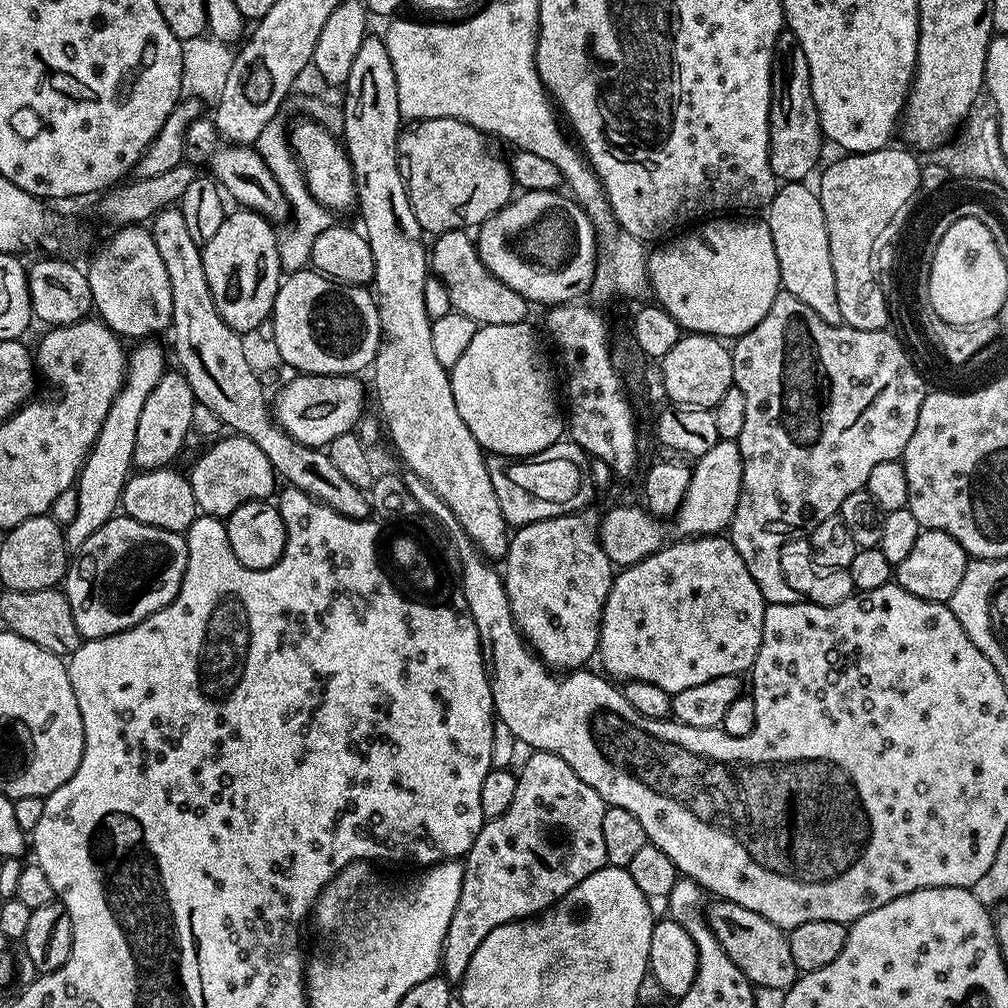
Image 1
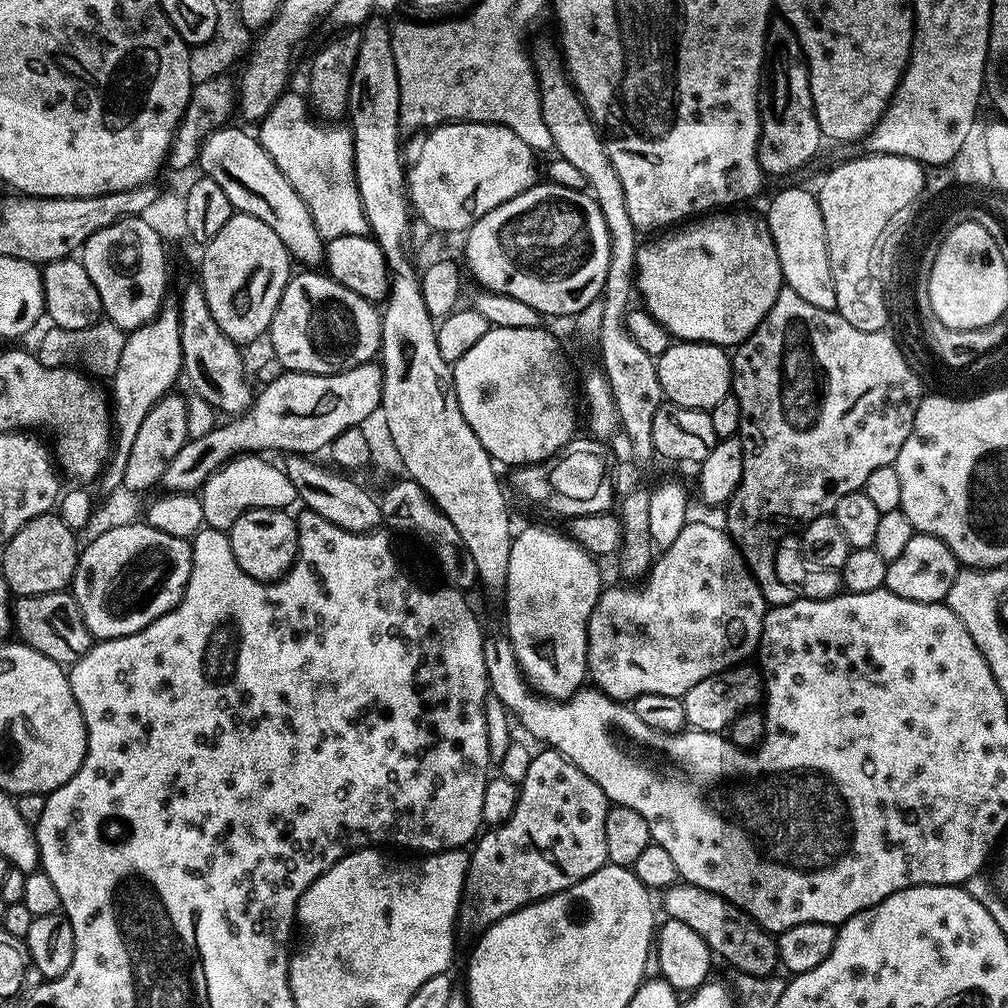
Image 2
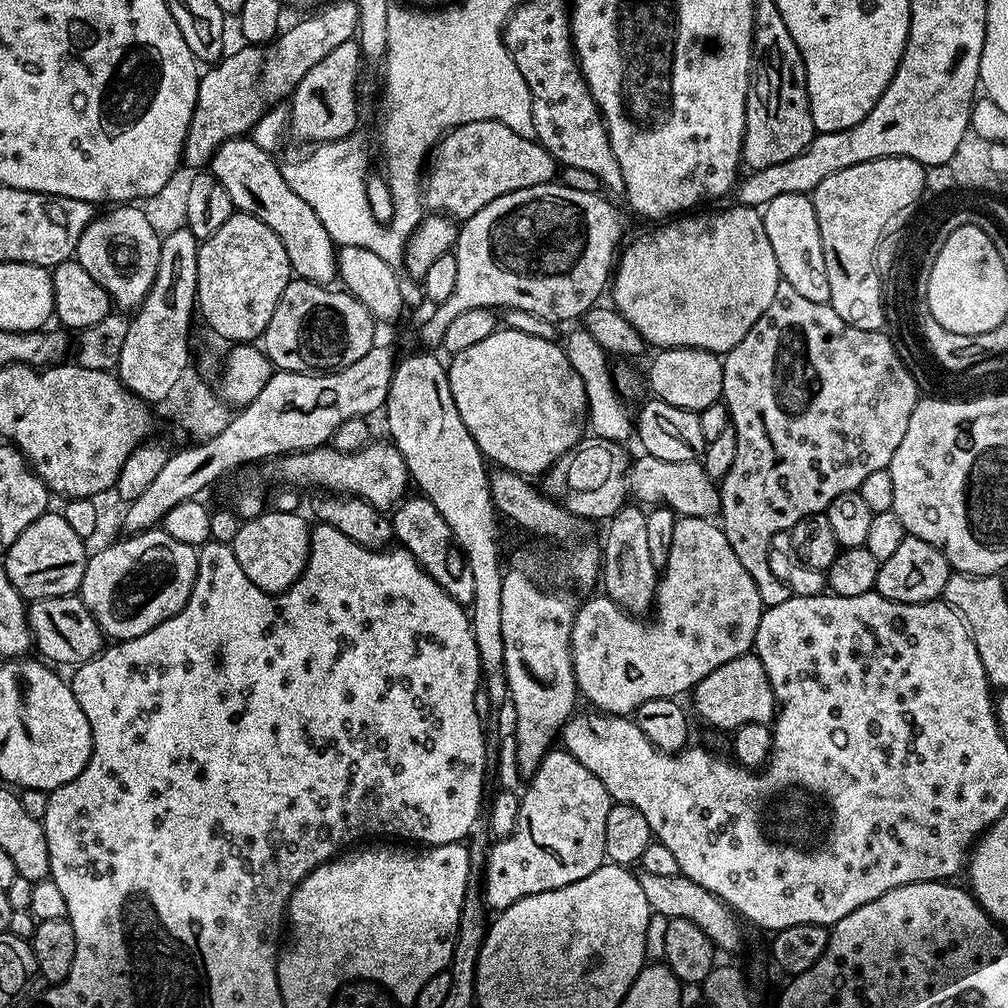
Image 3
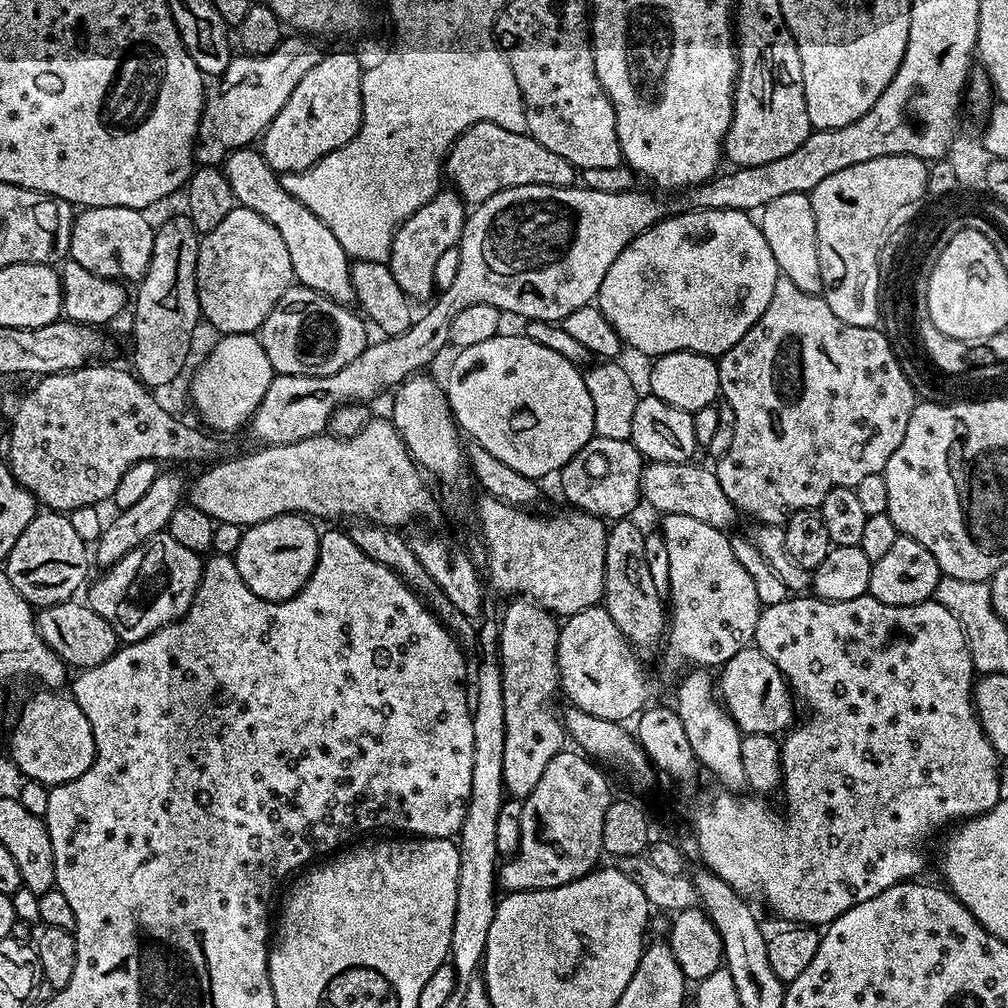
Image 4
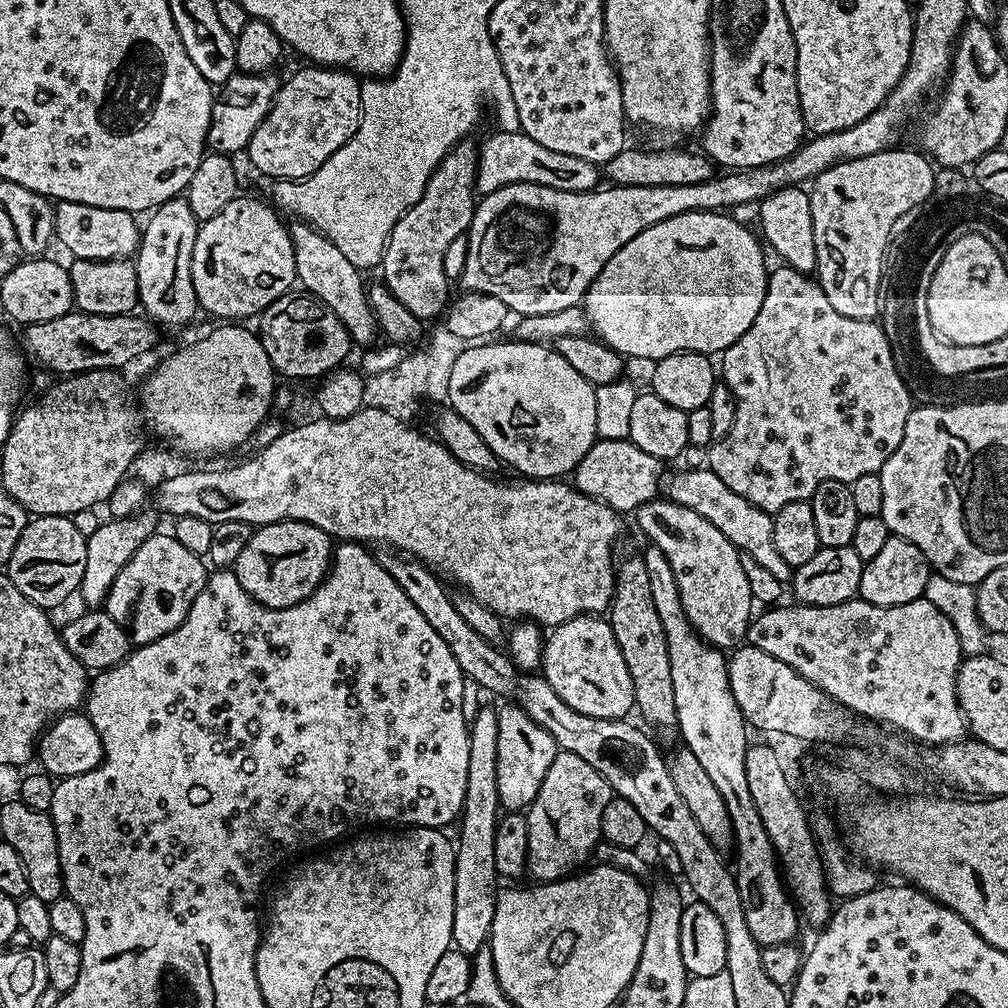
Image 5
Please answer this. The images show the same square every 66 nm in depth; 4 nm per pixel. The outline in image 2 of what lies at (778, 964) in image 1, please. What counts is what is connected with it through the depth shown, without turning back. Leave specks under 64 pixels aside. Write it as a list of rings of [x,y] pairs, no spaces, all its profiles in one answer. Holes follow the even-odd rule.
[[[677,882],[671,884],[669,888],[663,889],[664,912],[663,915],[670,920],[686,922],[698,934],[702,934],[702,942],[711,950],[713,957],[725,960],[736,972],[745,972],[755,976],[771,976],[777,971],[778,957],[776,955],[776,942],[773,933],[766,931],[750,914],[746,914],[738,906],[734,906],[726,898],[714,894],[710,890],[702,890],[693,884]]]

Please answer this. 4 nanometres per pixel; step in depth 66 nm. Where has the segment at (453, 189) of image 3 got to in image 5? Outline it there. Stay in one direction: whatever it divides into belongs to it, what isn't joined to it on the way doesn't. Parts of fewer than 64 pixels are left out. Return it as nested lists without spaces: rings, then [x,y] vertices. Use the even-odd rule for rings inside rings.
[[[493,132],[493,136],[486,137],[484,144],[482,140],[479,145],[477,193],[487,194],[508,184],[537,184],[563,192],[590,192],[601,183],[601,169],[586,162],[586,158],[573,158],[571,154],[558,154],[558,150],[546,150],[546,146],[538,146],[538,142],[525,132]]]

